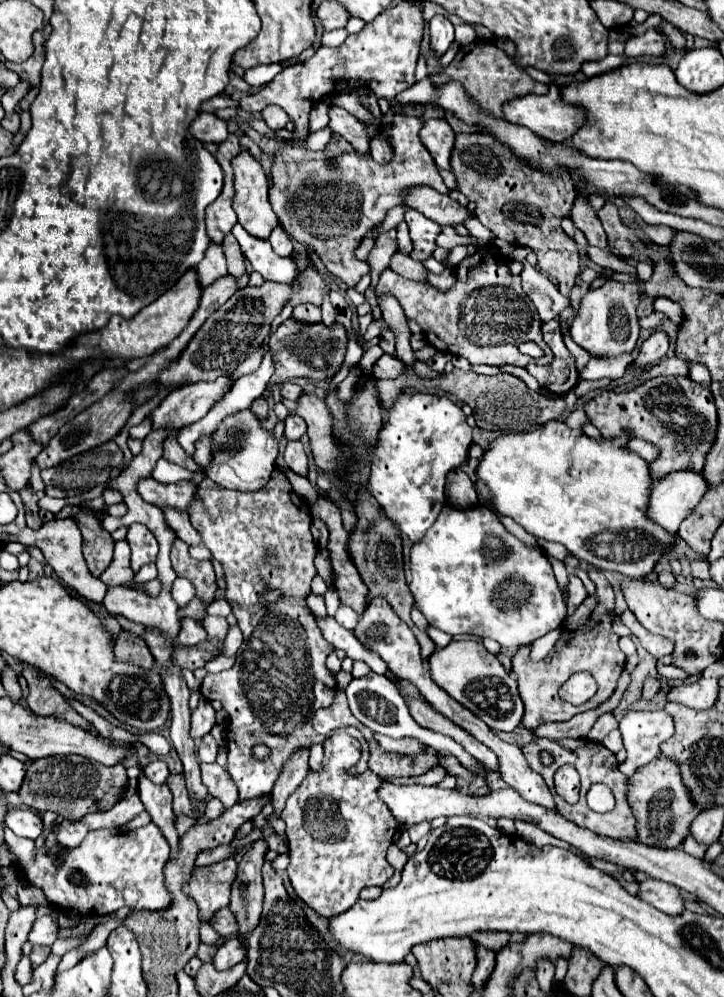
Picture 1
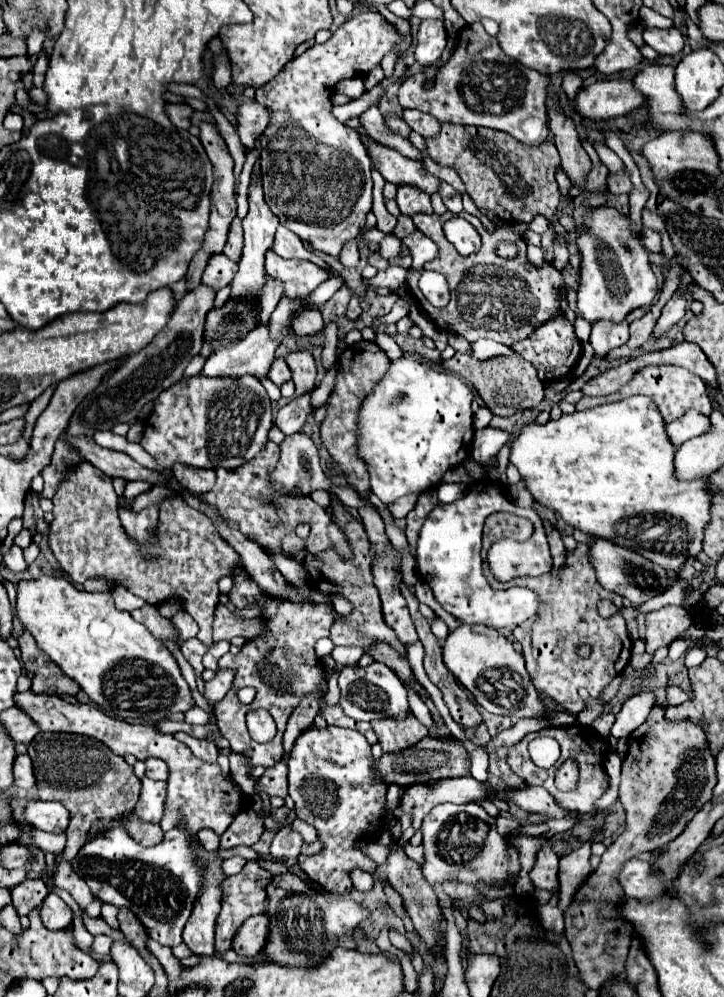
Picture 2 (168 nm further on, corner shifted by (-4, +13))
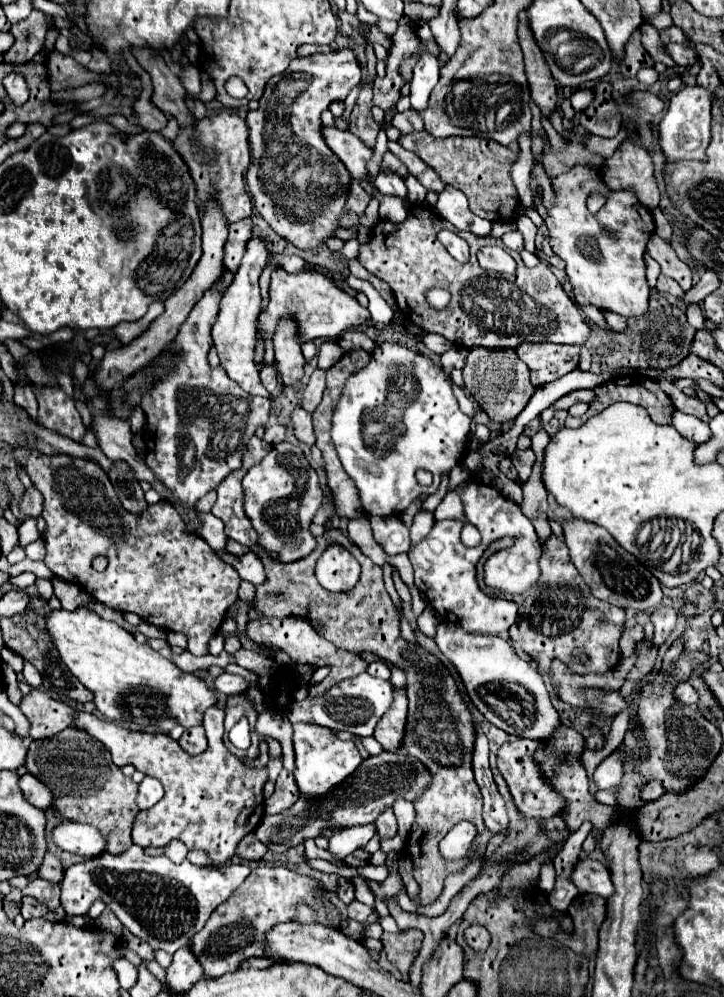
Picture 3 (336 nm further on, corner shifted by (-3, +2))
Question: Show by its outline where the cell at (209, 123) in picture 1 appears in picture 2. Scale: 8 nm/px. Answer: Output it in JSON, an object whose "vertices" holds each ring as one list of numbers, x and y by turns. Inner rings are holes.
{"vertices":[[169,104,167,106,167,114,169,114,169,120,179,126,179,128,189,128,191,126,191,114,195,110,191,106,185,106,185,104]]}

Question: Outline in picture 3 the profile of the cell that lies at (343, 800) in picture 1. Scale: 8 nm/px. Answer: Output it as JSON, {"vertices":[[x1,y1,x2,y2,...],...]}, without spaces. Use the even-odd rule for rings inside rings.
{"vertices":[[294,723,294,749,296,749,294,777,304,797,322,797,336,783,344,781,344,777,354,773,356,765,360,765,362,761,354,741,340,741,332,729,310,723]]}

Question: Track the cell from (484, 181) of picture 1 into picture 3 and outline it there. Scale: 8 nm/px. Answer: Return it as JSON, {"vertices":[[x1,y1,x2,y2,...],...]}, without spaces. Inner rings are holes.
{"vertices":[[426,131,418,133,404,133,400,135,398,143,418,153,418,157,430,165,446,185,452,185,460,189,470,203,470,209,488,221,502,221,510,223,514,219,516,207,518,207,518,193,510,179,510,165,516,159,516,143,512,145,500,145,492,139,478,139,478,137,446,137,436,139]]}

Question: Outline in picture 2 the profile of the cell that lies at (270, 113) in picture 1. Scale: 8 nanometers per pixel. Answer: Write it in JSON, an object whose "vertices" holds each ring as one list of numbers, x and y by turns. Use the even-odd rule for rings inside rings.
{"vertices":[[247,102,239,106,239,116,237,116,237,134,245,146,245,150,251,150,255,144,255,136,261,134,271,120,271,110,265,108,263,104]]}

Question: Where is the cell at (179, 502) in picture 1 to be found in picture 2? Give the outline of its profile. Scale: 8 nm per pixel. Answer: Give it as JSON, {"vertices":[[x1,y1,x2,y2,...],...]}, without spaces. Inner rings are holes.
{"vertices":[[65,438,65,440,71,442,75,448,79,448,79,452,95,468,99,468,103,474,107,474,111,478,121,476,125,480,145,480,147,476,153,474,153,470,147,470,147,468,139,466,127,454,117,452,117,450,109,450,109,448,101,448,99,444,95,444,89,438]]}

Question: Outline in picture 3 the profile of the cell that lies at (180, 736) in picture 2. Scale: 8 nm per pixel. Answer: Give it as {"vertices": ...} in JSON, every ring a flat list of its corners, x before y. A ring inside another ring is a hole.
{"vertices":[[190,727,184,731,184,735,180,737,180,747,190,753,190,755,200,755,204,753,208,741,206,741,206,735,204,735,204,727]]}

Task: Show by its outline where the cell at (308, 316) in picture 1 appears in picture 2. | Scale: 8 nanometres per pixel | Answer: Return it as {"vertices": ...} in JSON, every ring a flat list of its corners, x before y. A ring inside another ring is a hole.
{"vertices":[[305,308,293,318,293,330,299,336,311,336,317,334,323,328,323,316,319,308]]}

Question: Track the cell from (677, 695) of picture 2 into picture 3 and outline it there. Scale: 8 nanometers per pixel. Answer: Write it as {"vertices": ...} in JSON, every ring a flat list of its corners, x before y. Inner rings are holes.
{"vertices":[[684,683,680,685,680,689,676,689,676,699,684,705,692,705,692,703,698,703,698,693,690,683]]}

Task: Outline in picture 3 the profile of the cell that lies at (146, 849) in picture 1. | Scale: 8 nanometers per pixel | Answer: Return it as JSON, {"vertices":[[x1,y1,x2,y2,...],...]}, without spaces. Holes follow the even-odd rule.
{"vertices":[[134,845,128,851,120,855,106,853,104,857,98,857,96,861,82,861,78,865,72,865,66,869,66,877,62,881,62,905,66,909,66,915,86,915,94,899,102,899,122,921,124,927,128,927,136,937,150,943,152,949,162,949,166,953,174,953,180,947,184,947,194,933,198,933,212,911,224,903,250,875,250,867,242,863,230,863,224,867,198,867,190,861,182,861,180,865,172,863,166,855,150,857,144,853,142,847]]}

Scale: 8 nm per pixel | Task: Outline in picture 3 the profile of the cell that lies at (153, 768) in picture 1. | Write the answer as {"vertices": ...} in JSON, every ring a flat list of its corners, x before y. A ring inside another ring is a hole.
{"vertices":[[144,777,144,781,140,783,138,797,136,797,138,809,140,809,140,811,150,809,150,807,154,807,162,797,164,797,164,789,162,789,162,785,160,785,154,777]]}

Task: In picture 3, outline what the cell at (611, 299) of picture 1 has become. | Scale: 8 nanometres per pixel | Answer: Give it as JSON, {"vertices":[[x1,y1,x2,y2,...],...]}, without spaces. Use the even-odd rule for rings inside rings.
{"vertices":[[574,165,570,171,558,175,556,179,552,179,552,189,556,201,550,209,546,209,546,217,544,217,544,223,548,227,548,243,552,251,562,261,566,261,566,273,574,287,576,303,582,305,590,303,602,311,612,311,624,317,638,317,640,313,644,313,644,309,648,309,650,287,644,275,642,255,646,251,646,243,650,235,654,233,654,219,650,215,650,209,638,201,632,189,620,189,620,191,608,189,602,181,602,173,592,169,590,165],[592,191,600,191,608,197,606,205,594,215,586,209,586,199]]}

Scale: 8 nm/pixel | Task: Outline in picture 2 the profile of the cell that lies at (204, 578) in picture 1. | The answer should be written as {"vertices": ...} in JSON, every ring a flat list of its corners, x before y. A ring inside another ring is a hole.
{"vertices":[[89,462,69,470,65,482,61,482,53,496,55,520,49,526,49,546,61,568,77,584,93,576,121,582,147,604,179,598,199,624,197,638,211,646,213,612,219,602,217,580,221,576,232,576,235,566,241,564,240,556,217,534,205,514,181,498,169,498,159,506,159,546,139,546,121,530,117,500,111,478]]}

